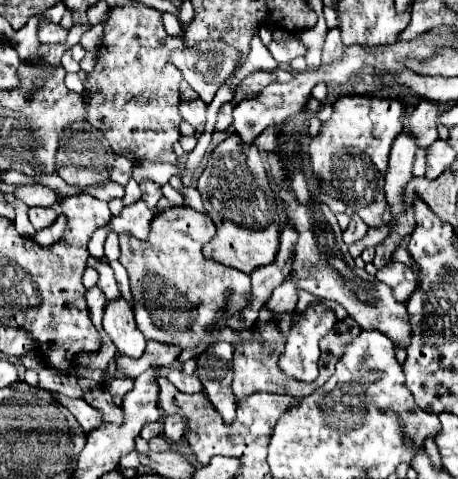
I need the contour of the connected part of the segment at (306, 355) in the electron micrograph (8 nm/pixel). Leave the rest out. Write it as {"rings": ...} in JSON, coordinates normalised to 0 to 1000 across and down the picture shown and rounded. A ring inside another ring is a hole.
{"rings":[[[677,633],[646,666],[646,674],[633,678],[633,695],[629,695],[629,712],[624,712],[624,729],[611,741],[611,775],[620,775],[633,791],[646,795],[686,795],[694,787],[694,745],[699,745],[699,729],[694,729],[694,712],[729,683],[734,662],[729,649],[707,641],[703,633]]]}

